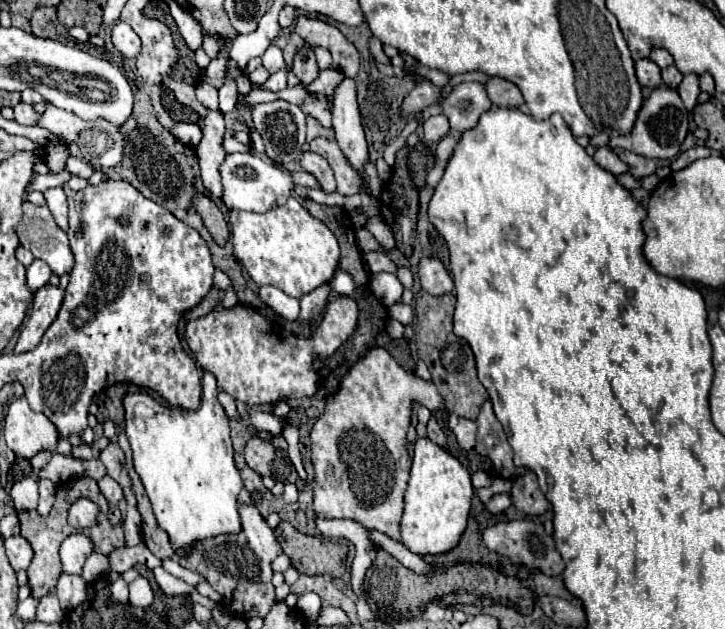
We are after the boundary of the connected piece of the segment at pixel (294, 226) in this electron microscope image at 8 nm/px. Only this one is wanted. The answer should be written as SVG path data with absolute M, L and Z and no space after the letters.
M290 197L282 207L266 213L230 211L234 255L242 261L256 285L274 285L294 299L330 281L338 267L340 247L332 231L314 219L298 199Z

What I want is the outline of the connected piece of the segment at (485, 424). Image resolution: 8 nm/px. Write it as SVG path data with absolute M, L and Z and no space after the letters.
M486 401L482 405L480 415L476 419L476 425L478 425L478 439L476 439L474 449L482 457L488 457L492 461L492 465L500 477L504 477L504 479L516 477L518 469L512 463L512 447L508 445L506 433L502 429L500 421L496 419L490 401Z

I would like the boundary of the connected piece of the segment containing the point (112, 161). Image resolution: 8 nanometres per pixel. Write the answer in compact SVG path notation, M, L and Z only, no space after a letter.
M48 103L46 111L42 113L42 119L38 123L40 127L46 127L50 133L54 133L60 141L64 141L66 145L68 143L76 143L84 155L84 159L94 165L96 169L100 167L116 167L122 163L124 159L124 145L126 145L126 139L120 131L118 125L106 121L106 119L94 119L94 121L84 121L80 119L78 115L72 115L68 111L62 111L58 107L52 107Z

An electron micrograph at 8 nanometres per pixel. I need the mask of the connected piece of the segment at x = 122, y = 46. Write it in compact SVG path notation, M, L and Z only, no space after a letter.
M116 21L112 25L112 43L126 59L132 59L140 53L140 37L124 21Z

